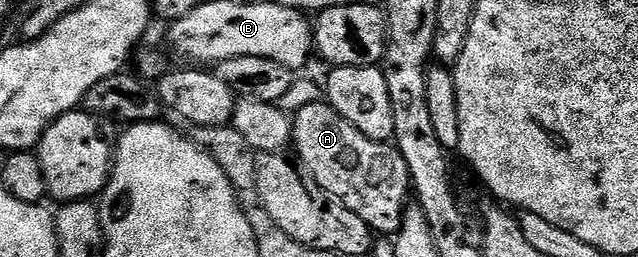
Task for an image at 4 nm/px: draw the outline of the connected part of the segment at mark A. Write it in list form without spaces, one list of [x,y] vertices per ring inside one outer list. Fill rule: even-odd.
[[[326,102],[302,105],[294,113],[291,126],[294,155],[332,201],[344,204],[357,218],[371,227],[372,233],[398,232],[403,210],[412,195],[409,166],[394,143],[365,138]]]

